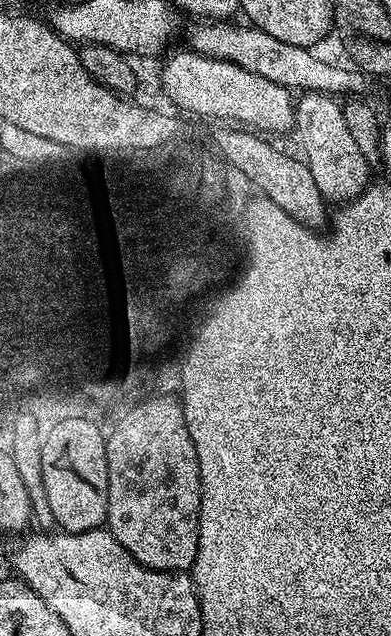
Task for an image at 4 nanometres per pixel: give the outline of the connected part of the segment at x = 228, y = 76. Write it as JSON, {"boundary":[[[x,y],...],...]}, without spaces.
{"boundary":[[[188,49],[181,53],[173,52],[172,65],[168,65],[168,70],[162,73],[168,89],[172,89],[172,97],[176,97],[180,105],[188,105],[188,109],[200,109],[200,113],[240,117],[240,121],[252,121],[255,125],[283,127],[284,121],[288,121],[288,101],[284,101],[284,96],[289,90],[283,89],[278,83],[270,83],[270,79],[262,79],[262,75],[254,75],[223,57],[210,55],[204,61],[207,53]]]}

